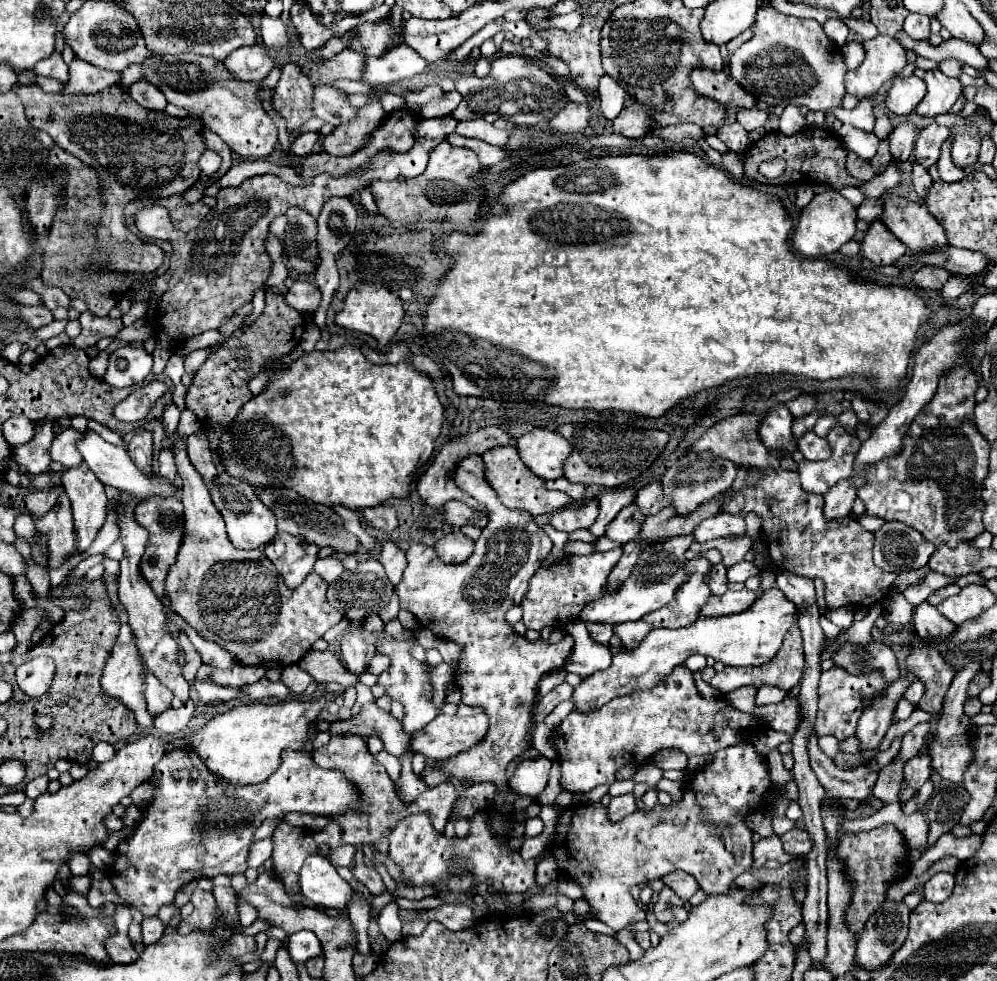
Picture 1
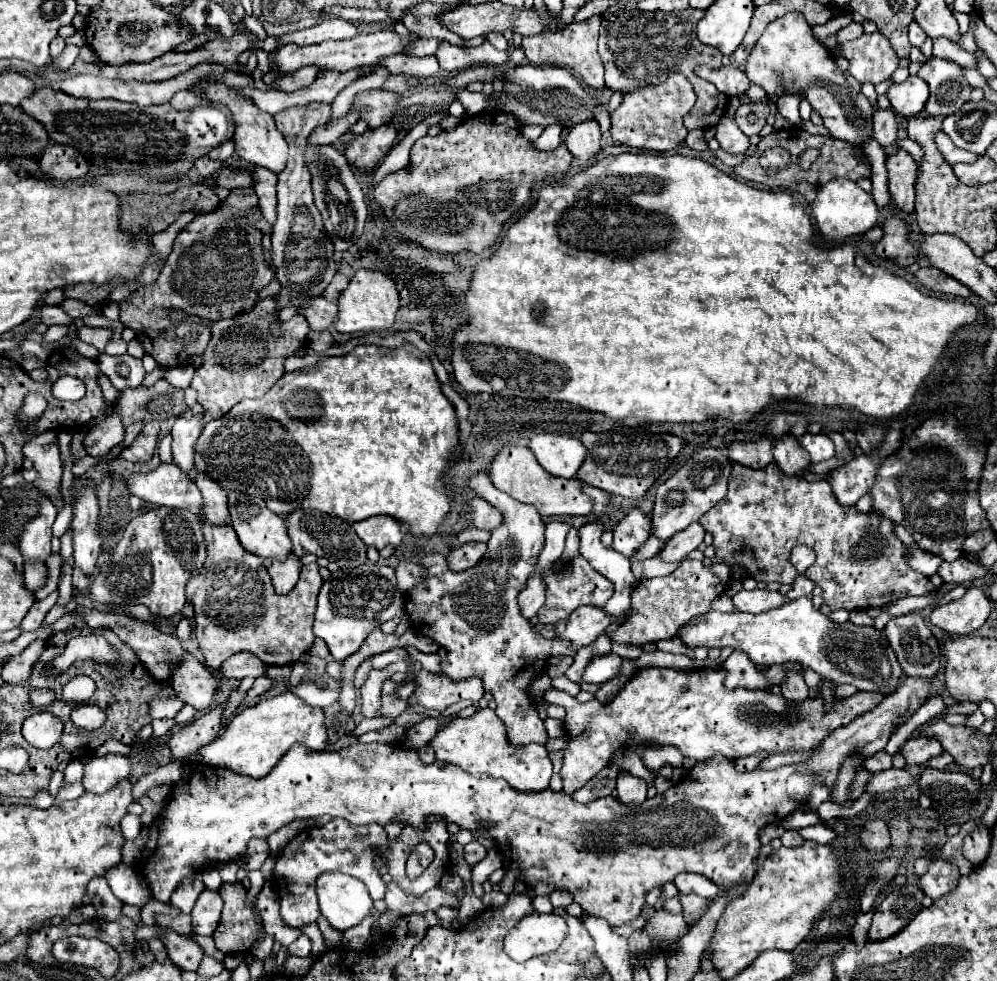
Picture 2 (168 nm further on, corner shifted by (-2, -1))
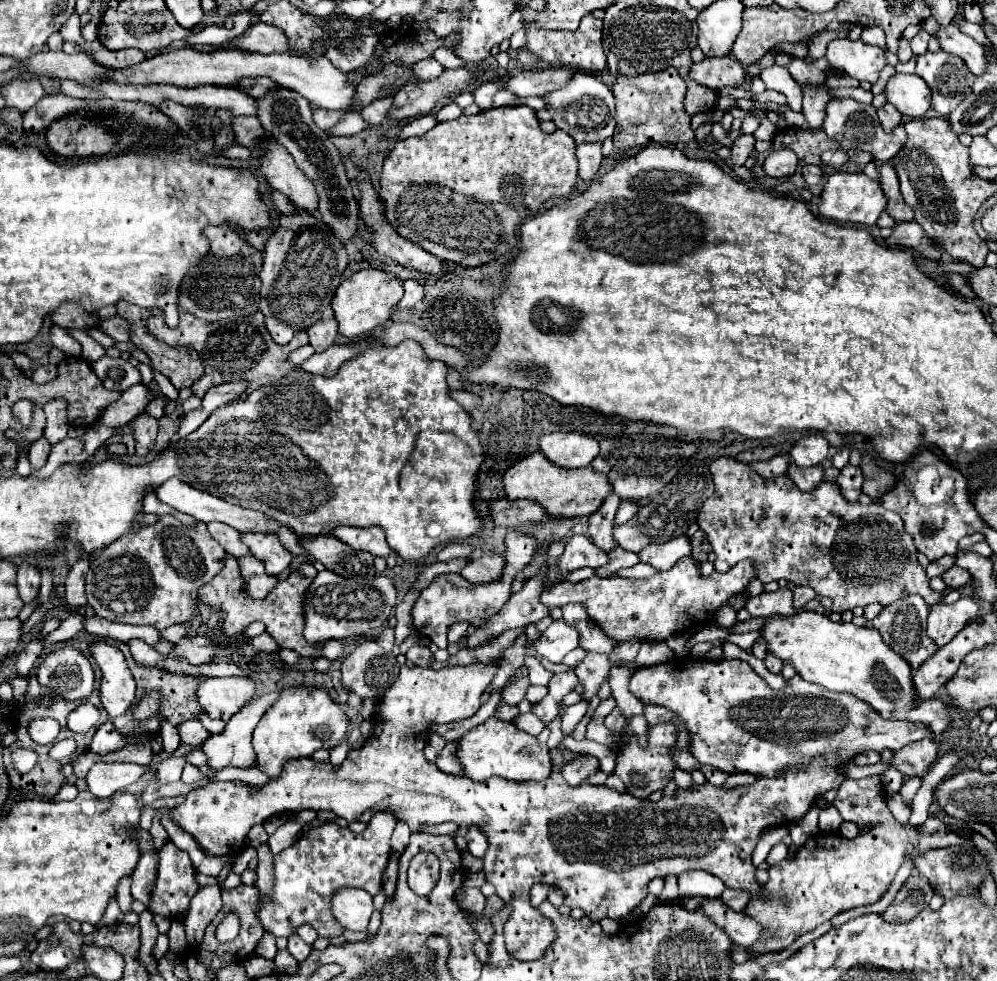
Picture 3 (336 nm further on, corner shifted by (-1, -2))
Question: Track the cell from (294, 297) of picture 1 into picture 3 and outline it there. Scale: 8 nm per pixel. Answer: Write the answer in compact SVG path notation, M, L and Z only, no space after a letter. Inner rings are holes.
M335 319L319 321L313 327L309 327L307 335L309 335L309 345L315 349L315 353L321 353L321 351L329 349L335 343L335 337L337 337L337 321Z

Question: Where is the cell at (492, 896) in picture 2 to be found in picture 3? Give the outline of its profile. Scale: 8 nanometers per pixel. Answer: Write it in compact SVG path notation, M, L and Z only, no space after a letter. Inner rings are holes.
M471 888L471 891L461 889L457 894L457 903L461 905L461 909L465 909L469 913L482 914L486 897L478 888Z

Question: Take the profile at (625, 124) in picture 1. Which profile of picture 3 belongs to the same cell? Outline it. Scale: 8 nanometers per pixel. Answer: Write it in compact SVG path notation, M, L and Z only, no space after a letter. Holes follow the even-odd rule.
M667 67L665 71L657 73L643 73L643 75L617 75L611 87L615 95L615 121L617 129L613 135L613 143L617 149L631 149L631 147L647 147L647 145L669 145L669 143L687 143L695 139L691 129L691 115L683 109L685 99L685 81L677 75L675 67Z

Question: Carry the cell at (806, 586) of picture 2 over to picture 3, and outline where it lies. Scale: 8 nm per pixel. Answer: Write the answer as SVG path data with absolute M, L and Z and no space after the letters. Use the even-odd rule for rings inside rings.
M795 587L793 589L793 609L801 611L815 597L817 597L817 593L813 589L809 589L809 587Z

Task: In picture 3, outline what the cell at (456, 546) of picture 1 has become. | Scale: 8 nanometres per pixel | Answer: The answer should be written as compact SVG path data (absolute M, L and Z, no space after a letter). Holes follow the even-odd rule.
M485 551L481 557L473 559L469 563L469 567L465 567L465 571L461 571L461 575L473 585L493 583L493 581L501 579L503 567L505 567L505 559L499 553Z

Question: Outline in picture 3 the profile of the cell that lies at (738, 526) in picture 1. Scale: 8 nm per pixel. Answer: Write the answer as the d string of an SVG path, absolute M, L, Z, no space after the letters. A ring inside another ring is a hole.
M681 535L667 543L649 543L639 551L639 561L649 563L657 571L667 571L685 555L691 555L691 543L687 535Z

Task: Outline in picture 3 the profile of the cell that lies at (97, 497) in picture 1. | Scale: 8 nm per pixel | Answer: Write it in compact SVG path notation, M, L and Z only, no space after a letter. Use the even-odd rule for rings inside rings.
M79 559L67 579L65 579L65 601L69 607L83 607L87 605L87 597L85 597L85 573L89 571L89 563L85 559Z

